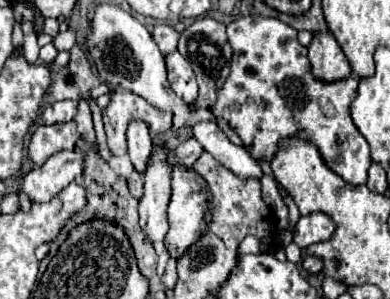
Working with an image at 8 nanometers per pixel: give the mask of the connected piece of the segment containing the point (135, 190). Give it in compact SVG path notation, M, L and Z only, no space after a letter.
M134 170L134 172L128 176L128 188L130 188L130 194L132 194L134 198L142 198L142 186L144 186L142 174Z

